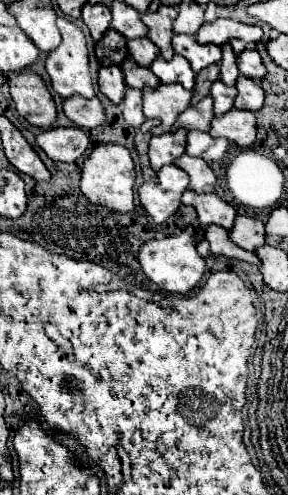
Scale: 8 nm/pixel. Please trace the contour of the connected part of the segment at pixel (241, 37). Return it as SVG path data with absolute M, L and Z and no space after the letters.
M217 19L213 23L205 23L195 35L195 39L203 45L213 43L221 47L223 43L229 43L237 55L247 45L257 43L261 37L263 37L263 31L259 25L245 25L233 19Z

